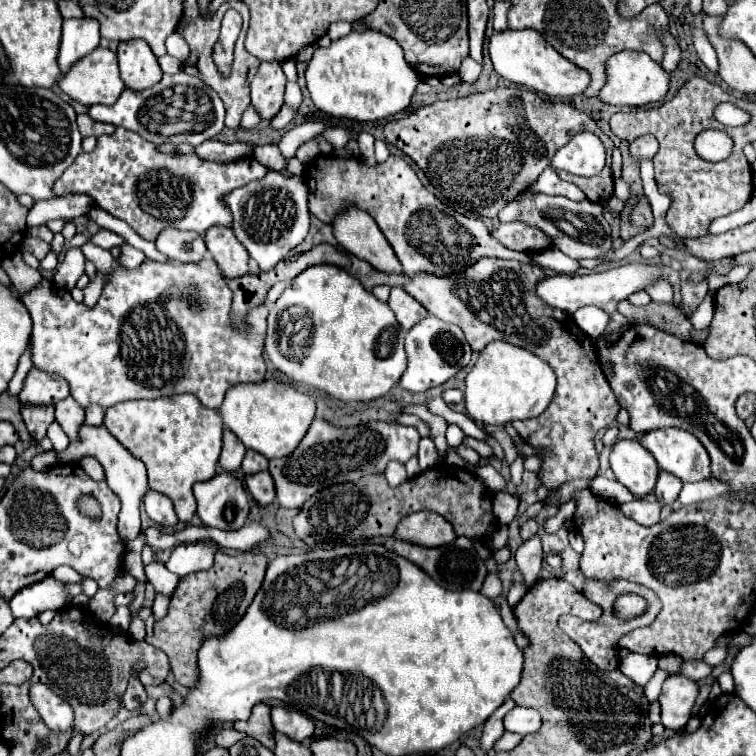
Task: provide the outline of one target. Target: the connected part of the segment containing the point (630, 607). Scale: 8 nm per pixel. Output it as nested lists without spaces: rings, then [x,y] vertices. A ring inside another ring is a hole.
[[[621,594],[613,604],[613,612],[621,620],[637,618],[637,616],[645,614],[645,610],[647,610],[647,600],[643,596],[637,596],[637,594]]]

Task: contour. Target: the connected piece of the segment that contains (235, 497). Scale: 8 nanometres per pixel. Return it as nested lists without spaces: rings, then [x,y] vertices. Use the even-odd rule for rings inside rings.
[[[221,472],[207,482],[193,486],[197,516],[205,526],[219,530],[239,530],[249,516],[249,494],[241,480]]]

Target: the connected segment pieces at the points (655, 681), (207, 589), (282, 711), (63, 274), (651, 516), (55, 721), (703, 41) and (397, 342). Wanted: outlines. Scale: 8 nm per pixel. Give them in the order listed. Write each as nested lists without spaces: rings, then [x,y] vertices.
[[[657,670],[657,672],[655,672],[655,676],[651,678],[651,682],[645,686],[645,696],[647,696],[647,700],[649,700],[649,702],[659,700],[663,678],[667,678],[667,672],[665,672],[665,670]]]
[[[223,552],[215,554],[215,562],[205,572],[195,572],[179,578],[179,584],[171,596],[169,612],[165,618],[155,622],[153,636],[145,642],[163,650],[169,656],[175,680],[181,686],[195,684],[197,678],[197,650],[207,636],[225,634],[235,620],[241,620],[243,612],[257,594],[267,568],[267,556],[261,552],[247,552],[237,556],[227,556]]]
[[[275,706],[271,710],[271,722],[277,732],[281,732],[297,742],[311,738],[313,730],[315,730],[311,718],[307,718],[305,714],[297,712],[293,708],[285,708],[285,706]]]
[[[71,248],[65,254],[65,258],[61,260],[61,264],[57,266],[57,270],[53,274],[53,282],[59,288],[73,290],[83,272],[85,272],[85,256],[83,256],[81,248]]]
[[[635,500],[635,502],[627,502],[627,504],[621,504],[621,512],[635,520],[637,524],[641,526],[653,526],[659,522],[659,506],[657,504],[647,504],[647,502],[641,502],[641,500]]]
[[[45,684],[31,686],[31,700],[51,730],[67,730],[73,722],[73,710],[61,696],[55,696]]]
[[[691,28],[691,38],[693,38],[693,46],[701,58],[701,62],[711,70],[711,72],[717,72],[719,70],[719,64],[717,64],[717,54],[711,46],[711,42],[707,40],[705,32],[701,28]]]
[[[319,264],[303,270],[271,306],[265,350],[277,370],[293,382],[313,386],[337,400],[375,400],[387,394],[405,372],[403,328],[387,302],[377,300],[361,282],[339,266]]]

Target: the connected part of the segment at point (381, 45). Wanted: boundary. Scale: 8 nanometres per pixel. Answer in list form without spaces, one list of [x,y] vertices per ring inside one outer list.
[[[367,28],[365,32],[355,32],[351,30],[351,34],[331,42],[329,48],[317,48],[307,72],[307,88],[311,92],[311,100],[315,102],[315,106],[331,116],[337,118],[351,118],[351,120],[381,120],[387,116],[393,116],[397,112],[403,112],[409,102],[411,96],[419,84],[419,74],[407,64],[405,56],[403,56],[403,48],[399,46],[399,42],[379,30],[371,30]]]

